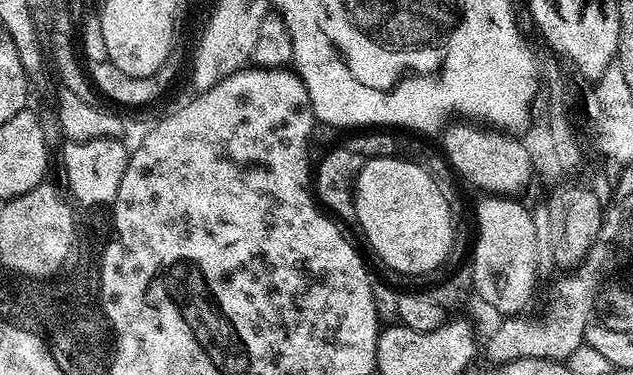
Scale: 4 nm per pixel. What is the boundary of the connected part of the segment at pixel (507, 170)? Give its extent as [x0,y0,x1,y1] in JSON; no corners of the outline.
[440,121,535,195]

